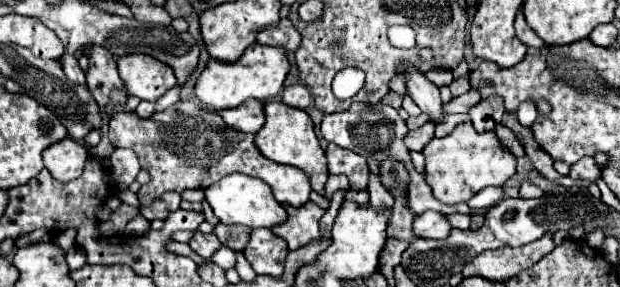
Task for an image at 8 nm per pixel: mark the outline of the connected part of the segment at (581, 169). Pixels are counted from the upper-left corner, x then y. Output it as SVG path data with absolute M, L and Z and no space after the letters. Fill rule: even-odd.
M582 158L580 162L572 164L572 168L570 168L570 178L572 178L572 180L596 182L596 180L600 180L600 176L602 176L602 172L600 172L600 168L596 166L594 158Z

